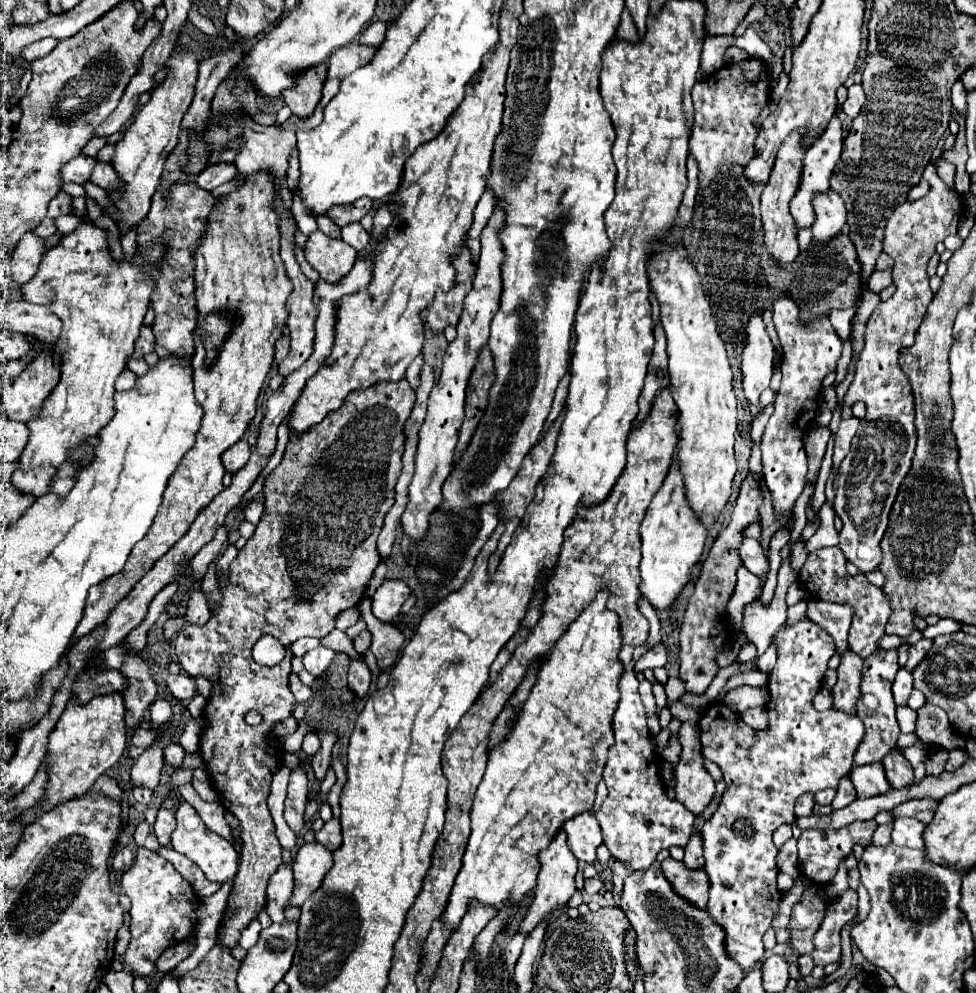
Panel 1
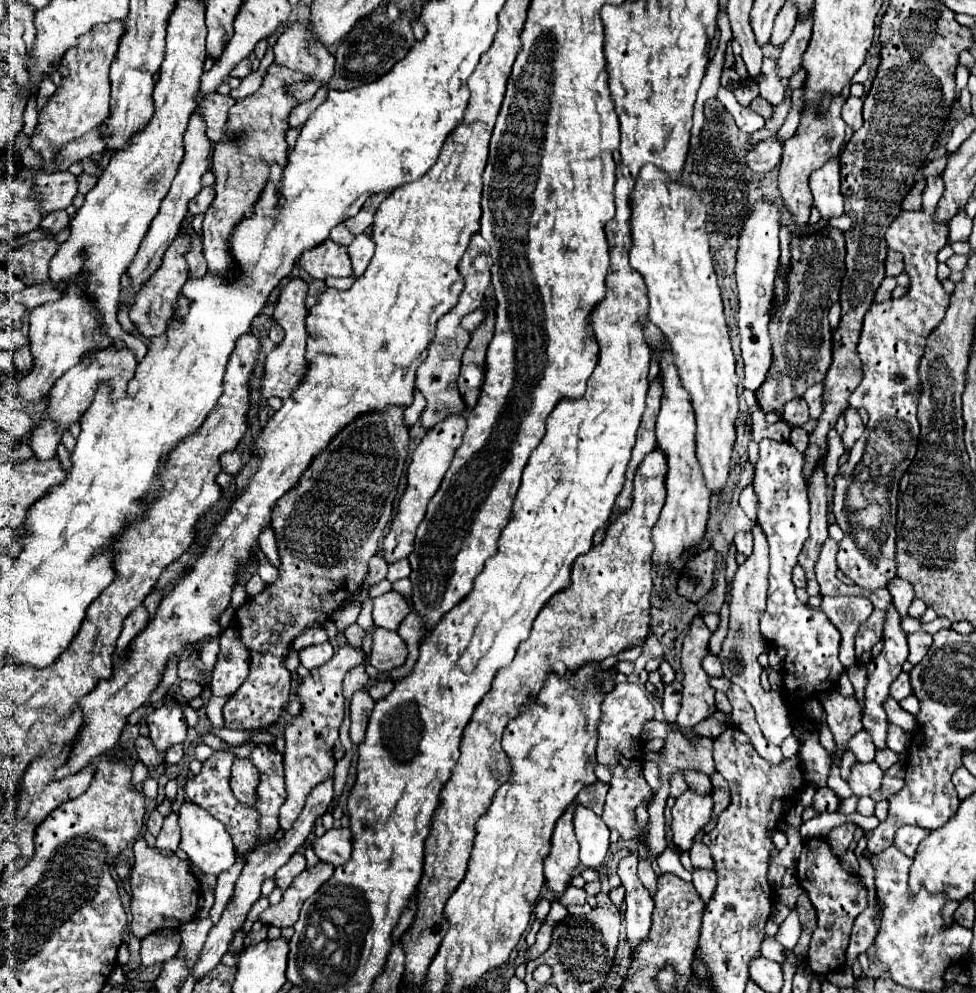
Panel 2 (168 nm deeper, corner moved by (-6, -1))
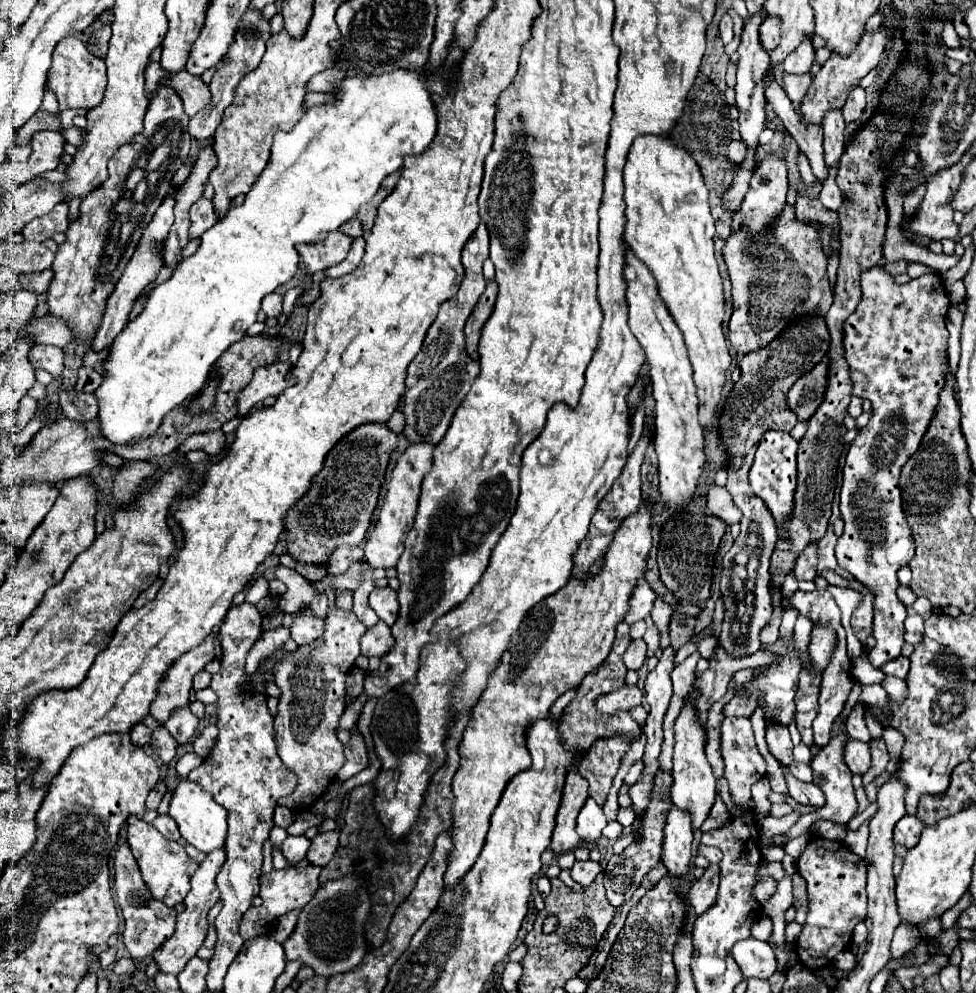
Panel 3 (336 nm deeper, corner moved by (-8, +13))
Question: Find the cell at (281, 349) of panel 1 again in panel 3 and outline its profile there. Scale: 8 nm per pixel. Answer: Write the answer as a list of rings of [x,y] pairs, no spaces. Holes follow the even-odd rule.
[[[271,293],[271,295],[267,295],[263,299],[263,307],[261,309],[267,313],[267,317],[279,319],[281,317],[281,301],[283,301],[281,293]]]

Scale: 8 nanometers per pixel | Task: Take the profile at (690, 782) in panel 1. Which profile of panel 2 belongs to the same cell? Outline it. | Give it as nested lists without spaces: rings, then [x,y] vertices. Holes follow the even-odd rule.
[[[685,791],[671,809],[671,831],[673,843],[679,851],[689,851],[695,835],[703,829],[703,825],[711,819],[711,795],[693,795],[693,791]]]

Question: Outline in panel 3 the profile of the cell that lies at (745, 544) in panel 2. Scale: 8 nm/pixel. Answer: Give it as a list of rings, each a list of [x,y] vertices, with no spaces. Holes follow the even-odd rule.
[[[711,487],[709,495],[707,495],[707,509],[717,515],[719,519],[723,519],[727,525],[737,523],[739,525],[739,509],[735,507],[731,495],[723,489],[723,487]]]

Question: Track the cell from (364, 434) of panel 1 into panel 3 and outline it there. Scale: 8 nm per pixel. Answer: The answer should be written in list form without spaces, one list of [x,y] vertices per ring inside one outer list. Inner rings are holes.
[[[367,423],[355,427],[331,449],[323,469],[313,477],[307,495],[303,495],[283,519],[287,551],[295,561],[305,565],[325,565],[337,547],[361,545],[365,541],[381,495],[389,457],[397,449],[397,443],[399,435],[391,431],[387,423]]]

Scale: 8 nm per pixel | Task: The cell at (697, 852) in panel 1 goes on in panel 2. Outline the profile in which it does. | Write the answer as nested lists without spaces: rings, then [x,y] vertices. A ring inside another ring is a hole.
[[[695,869],[693,871],[693,885],[697,887],[697,893],[701,897],[701,901],[707,905],[713,891],[715,891],[715,885],[717,885],[717,875],[713,871],[701,871],[701,869]]]

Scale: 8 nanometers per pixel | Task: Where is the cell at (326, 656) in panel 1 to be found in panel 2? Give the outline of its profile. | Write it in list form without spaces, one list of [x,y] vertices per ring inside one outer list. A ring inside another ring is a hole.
[[[325,641],[321,645],[309,645],[309,647],[305,647],[305,651],[299,651],[299,659],[301,659],[303,667],[313,669],[313,667],[321,667],[321,663],[329,661],[333,651],[335,649],[333,649],[331,641]]]

